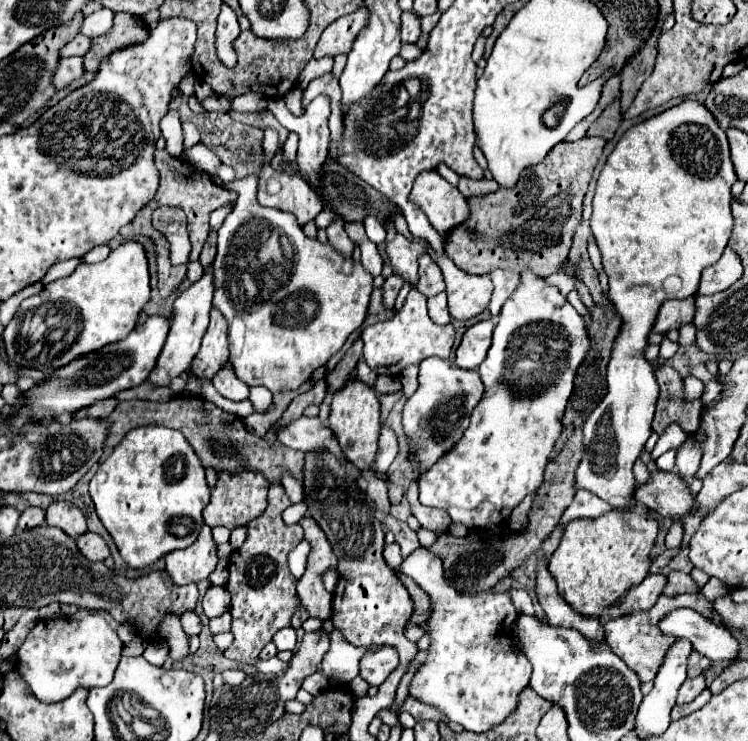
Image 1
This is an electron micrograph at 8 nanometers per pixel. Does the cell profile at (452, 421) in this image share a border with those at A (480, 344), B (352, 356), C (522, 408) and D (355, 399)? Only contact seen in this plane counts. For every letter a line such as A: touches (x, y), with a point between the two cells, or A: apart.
A: touches (464, 368)
B: apart
C: touches (468, 422)
D: apart

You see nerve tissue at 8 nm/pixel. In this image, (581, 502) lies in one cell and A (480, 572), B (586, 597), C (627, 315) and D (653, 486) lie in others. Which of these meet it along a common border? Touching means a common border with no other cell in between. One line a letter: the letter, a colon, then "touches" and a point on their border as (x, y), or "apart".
A: touches (566, 508)
B: touches (588, 518)
C: touches (597, 496)
D: apart

